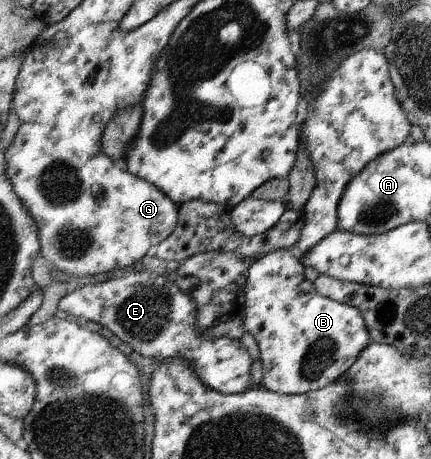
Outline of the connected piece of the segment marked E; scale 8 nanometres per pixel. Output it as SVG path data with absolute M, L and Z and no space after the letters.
M126 272L121 278L108 280L107 278L97 284L88 284L83 288L71 290L60 303L64 312L78 316L92 322L97 322L109 328L122 341L131 345L142 356L153 356L160 362L174 357L186 357L193 362L195 373L199 379L212 390L226 394L243 393L250 386L250 368L252 358L240 339L228 337L204 340L200 338L202 331L195 326L195 302L192 295L182 291L176 282L174 274L157 274L149 272Z

